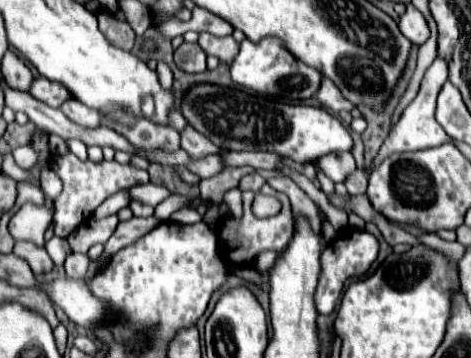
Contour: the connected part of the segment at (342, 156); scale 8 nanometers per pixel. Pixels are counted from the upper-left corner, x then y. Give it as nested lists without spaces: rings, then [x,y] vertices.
[[[332,152],[316,162],[332,182],[344,182],[344,178],[356,168],[352,152]]]

